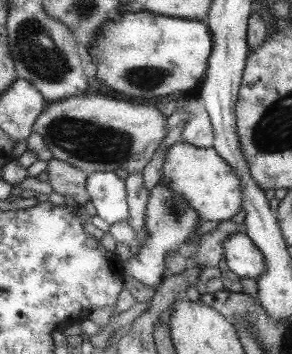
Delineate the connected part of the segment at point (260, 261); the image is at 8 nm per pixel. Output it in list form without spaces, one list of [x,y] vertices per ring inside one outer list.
[[[244,232],[227,234],[221,249],[228,269],[241,278],[255,280],[264,271],[264,255]]]

